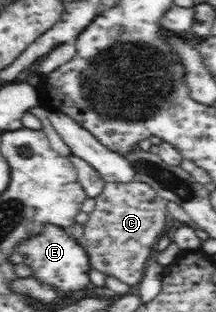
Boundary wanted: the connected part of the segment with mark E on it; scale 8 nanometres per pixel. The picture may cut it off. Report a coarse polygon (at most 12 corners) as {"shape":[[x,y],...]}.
{"shape":[[45,224],[17,252],[61,294],[91,283],[90,257],[67,229]]}

